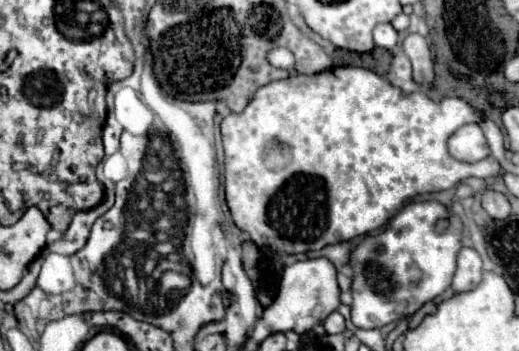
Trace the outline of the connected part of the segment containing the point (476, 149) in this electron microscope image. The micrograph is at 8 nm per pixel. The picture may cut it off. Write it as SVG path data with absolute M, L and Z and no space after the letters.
M464 124L448 138L448 152L460 162L480 162L490 156L488 142L478 124Z

